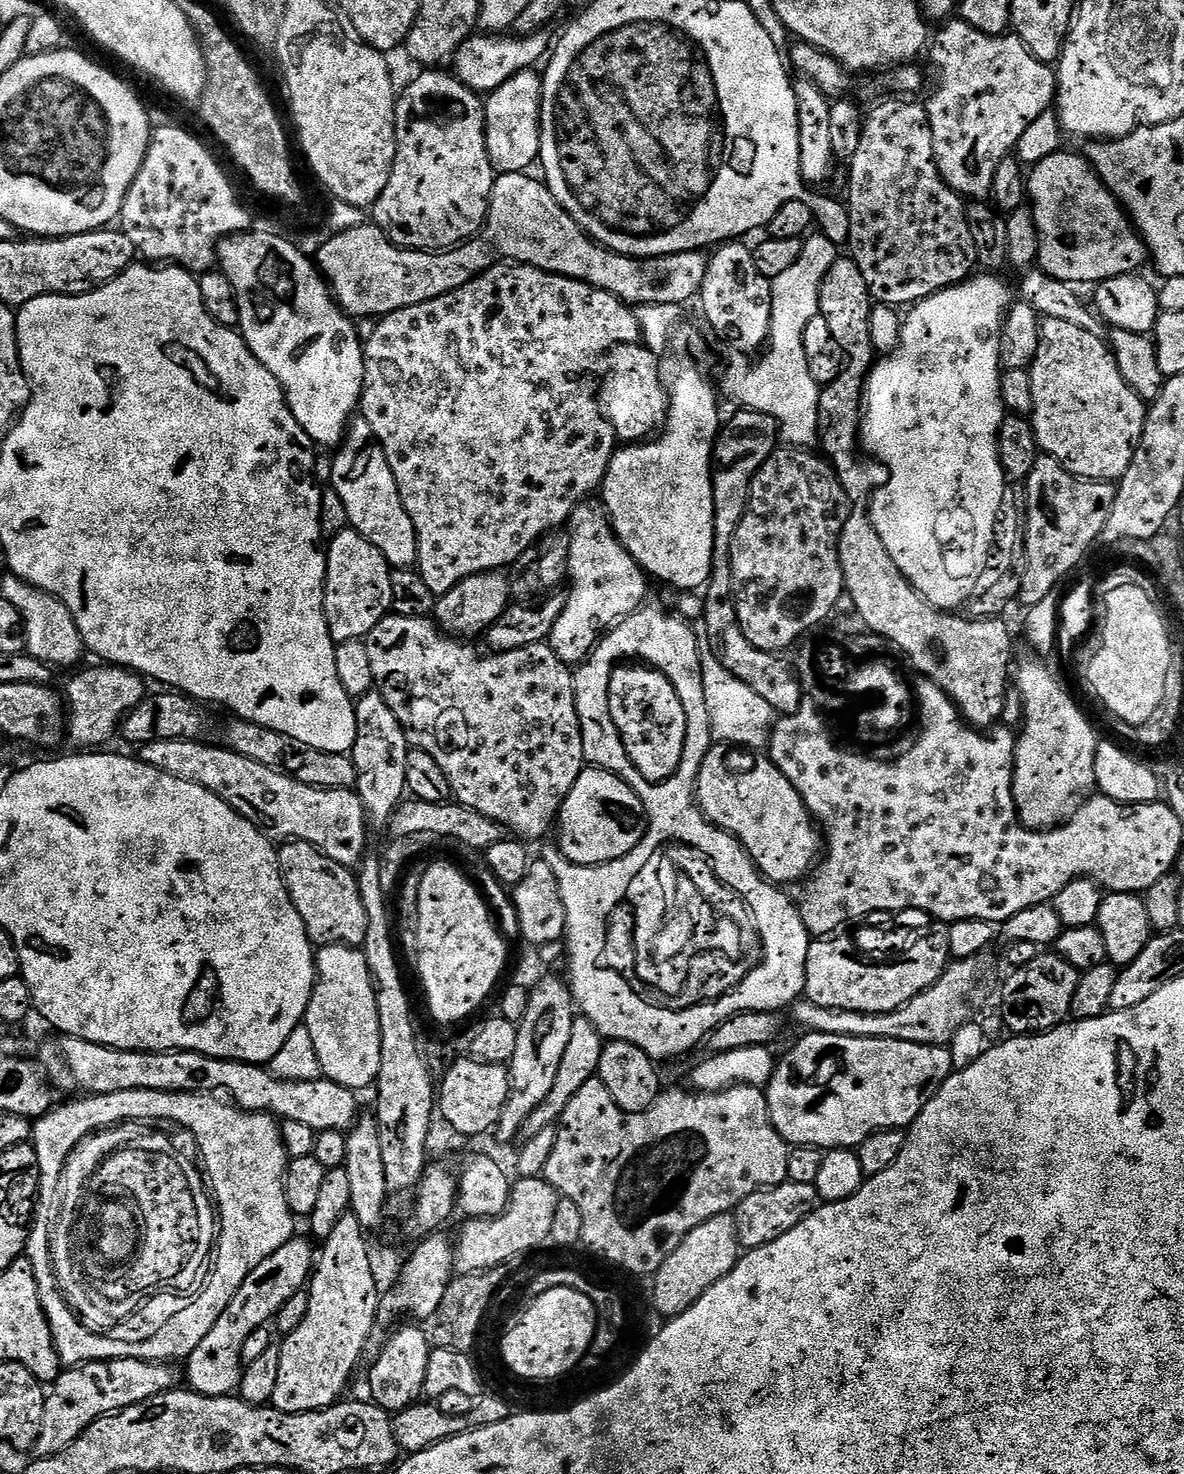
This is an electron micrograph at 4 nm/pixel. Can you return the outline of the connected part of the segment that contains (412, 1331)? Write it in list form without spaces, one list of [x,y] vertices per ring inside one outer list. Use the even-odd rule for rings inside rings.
[[[412,1322],[405,1324],[408,1324],[405,1328],[397,1327],[391,1333],[393,1336],[385,1342],[384,1349],[377,1354],[376,1361],[368,1372],[368,1388],[372,1391],[371,1403],[386,1409],[389,1414],[406,1410],[424,1396],[426,1366],[430,1363],[430,1354],[434,1350],[423,1327]]]

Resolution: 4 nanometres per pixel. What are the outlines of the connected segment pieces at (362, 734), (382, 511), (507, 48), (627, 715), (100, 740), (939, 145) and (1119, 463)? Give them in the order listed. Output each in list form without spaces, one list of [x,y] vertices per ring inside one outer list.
[[[375,690],[367,692],[355,701],[356,741],[350,753],[356,767],[354,791],[360,795],[366,822],[373,833],[380,832],[392,823],[392,815],[400,807],[408,792],[406,762],[410,745],[402,722],[394,718],[394,710],[386,706],[382,694]]]
[[[363,418],[353,419],[336,454],[332,460],[330,486],[338,498],[342,498],[342,506],[346,506],[349,525],[382,550],[389,568],[415,569],[418,564],[418,534],[414,522],[410,522],[410,514],[406,514],[406,506],[402,506],[398,482],[394,482],[394,470],[390,470],[390,462],[386,462],[386,454],[370,422]]]
[[[547,31],[535,32],[529,36],[519,37],[515,34],[474,34],[461,48],[456,52],[450,61],[451,71],[456,79],[472,89],[477,94],[487,94],[498,90],[498,86],[502,86],[502,82],[506,82],[510,78],[514,78],[514,74],[526,72],[537,67],[536,63],[543,61],[550,52],[550,40],[548,44]]]
[[[632,665],[618,672],[612,681],[610,706],[624,749],[638,772],[655,784],[672,777],[684,753],[688,715],[670,681],[651,669]]]
[[[105,663],[104,668],[88,668],[85,672],[77,671],[66,691],[66,720],[70,725],[70,740],[80,750],[100,750],[111,736],[115,737],[120,724],[138,702],[146,695],[146,680],[141,673],[131,668],[121,668],[115,664]]]
[[[959,18],[949,19],[941,28],[944,29],[930,40],[937,92],[926,100],[936,165],[940,177],[955,192],[980,202],[991,193],[994,170],[998,170],[1002,161],[1015,149],[1022,134],[1026,134],[1026,126],[1055,105],[1056,73],[1049,65],[1034,58],[1034,54],[1030,54],[1027,46],[1014,34],[982,34],[982,30],[974,30],[974,26]]]
[[[1047,318],[1040,325],[1040,349],[1030,371],[1034,386],[1030,419],[1041,453],[1059,460],[1065,470],[1084,480],[1120,481],[1140,444],[1148,408],[1122,378],[1111,347],[1074,322]]]

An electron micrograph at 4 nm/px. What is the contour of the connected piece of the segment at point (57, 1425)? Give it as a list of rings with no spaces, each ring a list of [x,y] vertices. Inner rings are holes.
[[[127,1356],[125,1360],[94,1360],[91,1364],[81,1364],[61,1371],[56,1383],[51,1385],[44,1402],[42,1430],[38,1434],[34,1452],[39,1458],[50,1458],[70,1442],[74,1442],[95,1420],[121,1412],[138,1402],[146,1402],[163,1392],[177,1387],[176,1372],[171,1363],[151,1364]]]

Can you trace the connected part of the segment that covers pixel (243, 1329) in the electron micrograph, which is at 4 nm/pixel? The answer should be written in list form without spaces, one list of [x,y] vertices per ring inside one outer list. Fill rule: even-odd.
[[[288,1240],[286,1246],[278,1246],[270,1258],[264,1259],[259,1266],[254,1266],[254,1270],[250,1270],[250,1274],[246,1274],[246,1282],[238,1286],[238,1294],[234,1294],[234,1298],[230,1298],[230,1306],[222,1310],[222,1318],[214,1322],[210,1334],[202,1338],[198,1350],[187,1358],[187,1387],[191,1391],[203,1396],[230,1396],[239,1389],[244,1374],[242,1346],[246,1346],[246,1338],[250,1338],[254,1330],[271,1325],[278,1310],[286,1306],[286,1301],[294,1298],[294,1294],[305,1291],[309,1283],[314,1271],[314,1248],[312,1252],[313,1241],[308,1240]]]

